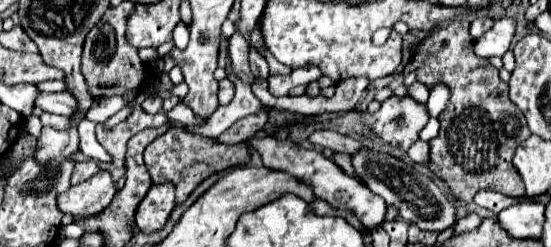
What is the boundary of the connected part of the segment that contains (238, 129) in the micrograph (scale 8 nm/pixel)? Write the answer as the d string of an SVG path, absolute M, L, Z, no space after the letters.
M261 109L261 113L255 113L255 115L247 115L243 119L239 119L235 125L231 125L231 129L227 129L227 133L221 133L221 137L217 141L227 143L227 145L247 141L249 137L253 137L257 131L263 129L267 119L269 119L267 109Z

